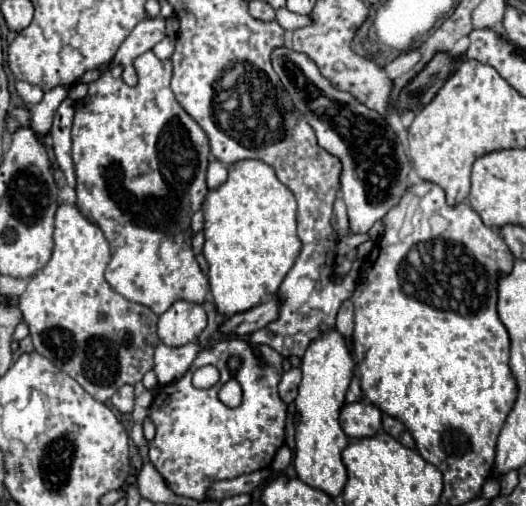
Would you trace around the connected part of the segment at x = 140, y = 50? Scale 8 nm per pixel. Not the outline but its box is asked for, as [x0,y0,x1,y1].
[108,18,166,86]

